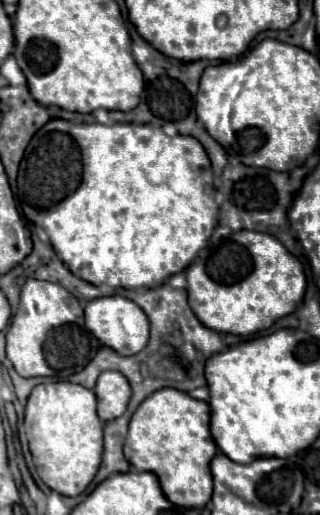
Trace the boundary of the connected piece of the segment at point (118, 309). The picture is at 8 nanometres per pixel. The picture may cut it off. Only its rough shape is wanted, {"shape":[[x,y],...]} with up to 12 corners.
{"shape":[[123,296],[85,306],[85,326],[121,356],[149,340],[145,312]]}

